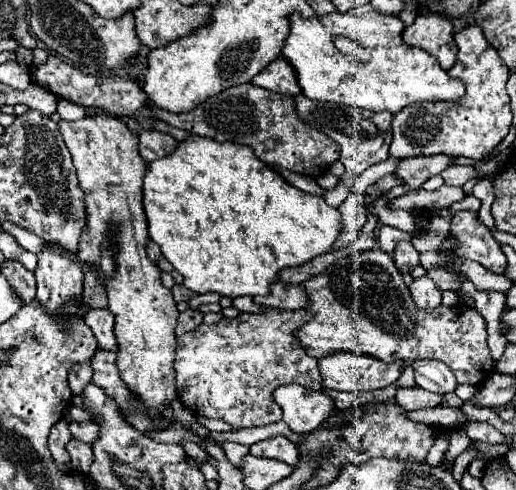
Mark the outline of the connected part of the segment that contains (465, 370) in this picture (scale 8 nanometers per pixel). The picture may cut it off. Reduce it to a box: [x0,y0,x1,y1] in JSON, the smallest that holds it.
[295,247,495,387]

